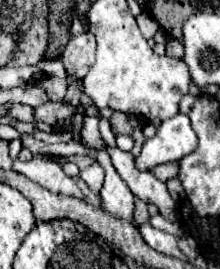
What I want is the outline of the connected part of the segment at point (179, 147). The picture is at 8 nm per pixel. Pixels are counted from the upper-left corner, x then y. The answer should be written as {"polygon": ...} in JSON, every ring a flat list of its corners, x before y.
{"polygon":[[178,113,172,119,162,121,156,135,146,139,140,155,134,159,138,171,152,171,160,163,180,161,184,155,192,153,198,145,196,133,190,127,190,119,184,113]]}

